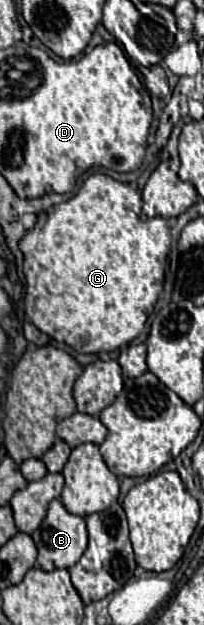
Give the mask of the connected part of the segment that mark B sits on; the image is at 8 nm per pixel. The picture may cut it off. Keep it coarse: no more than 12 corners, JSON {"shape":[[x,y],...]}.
{"shape":[[59,499],[33,531],[43,571],[73,567],[87,549],[85,519]]}

